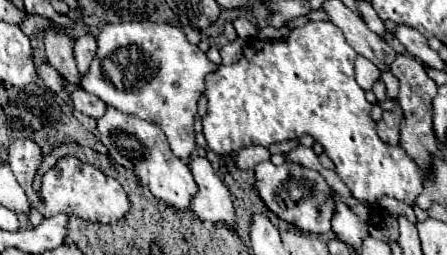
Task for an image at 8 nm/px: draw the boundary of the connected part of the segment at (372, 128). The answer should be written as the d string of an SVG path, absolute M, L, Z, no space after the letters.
M308 21L302 27L292 29L286 41L254 41L244 49L240 61L232 65L218 65L206 75L204 95L208 99L208 115L204 117L204 137L208 147L218 155L234 153L242 147L262 145L298 139L304 133L312 135L316 143L324 147L324 153L332 159L336 175L346 183L352 197L364 203L368 209L378 205L378 199L388 195L408 205L414 205L422 191L422 179L418 179L418 167L406 159L402 147L390 147L376 135L376 123L370 117L372 105L366 103L364 89L354 79L356 51L346 43L342 31L330 21Z

